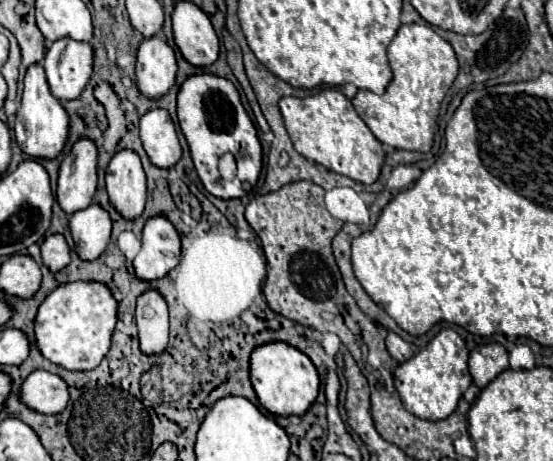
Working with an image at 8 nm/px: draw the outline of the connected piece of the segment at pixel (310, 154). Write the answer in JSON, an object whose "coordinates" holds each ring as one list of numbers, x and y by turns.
{"coordinates":[[323,89,321,93,305,99,283,97,279,101,287,133,305,159,315,161,329,171,345,175,359,183,375,183,385,163,381,141,371,133,365,121,357,115,353,103,337,89]]}

